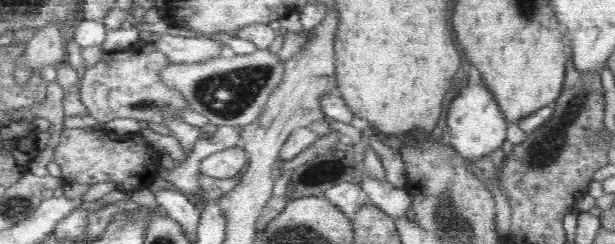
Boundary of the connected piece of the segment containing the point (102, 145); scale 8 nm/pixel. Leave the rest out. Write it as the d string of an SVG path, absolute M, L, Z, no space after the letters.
M63 128L52 162L61 167L63 184L87 184L90 187L99 182L113 182L117 189L132 193L147 188L157 177L160 167L159 153L143 139L140 132L120 135L111 131L107 136L83 128Z

